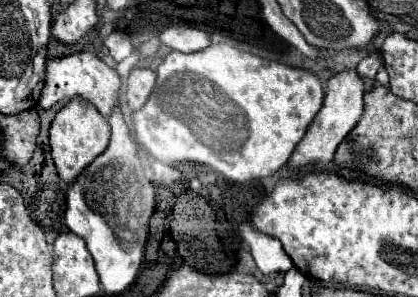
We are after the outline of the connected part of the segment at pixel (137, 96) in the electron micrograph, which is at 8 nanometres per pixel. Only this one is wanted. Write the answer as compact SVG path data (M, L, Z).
M135 67L127 79L127 103L129 107L141 109L143 103L147 101L151 89L155 85L155 71L147 69L147 67Z

